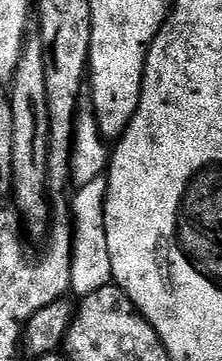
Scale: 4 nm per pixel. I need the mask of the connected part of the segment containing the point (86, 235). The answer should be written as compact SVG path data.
M100 175L90 183L79 187L75 192L74 200L70 202L70 218L73 223L71 293L81 298L113 283L113 266L110 264L105 230L108 179L105 175Z

